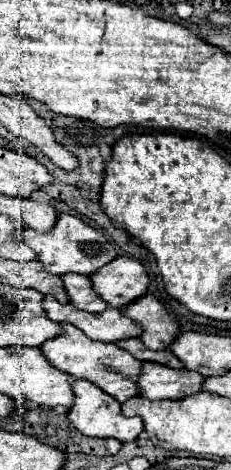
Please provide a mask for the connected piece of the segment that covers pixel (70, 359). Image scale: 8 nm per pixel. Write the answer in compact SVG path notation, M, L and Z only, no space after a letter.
M61 324L63 334L57 338L51 338L41 346L43 356L55 366L61 368L63 372L71 374L73 378L83 378L99 386L103 392L109 392L117 402L127 402L133 396L139 396L139 376L141 376L141 366L137 358L133 358L129 352L119 348L117 344L103 344L97 340L91 340L83 330L71 326L71 324Z

